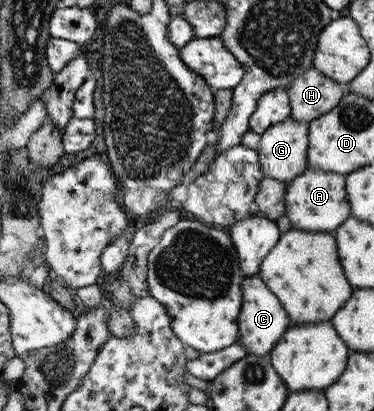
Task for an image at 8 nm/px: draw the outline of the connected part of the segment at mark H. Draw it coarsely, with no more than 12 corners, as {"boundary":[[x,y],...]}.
{"boundary":[[313,66],[286,89],[291,117],[330,112],[345,87]]}

